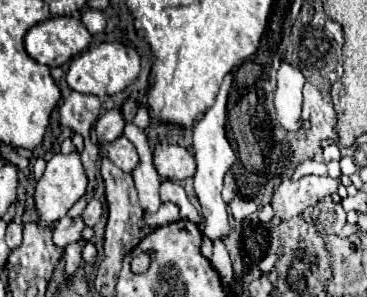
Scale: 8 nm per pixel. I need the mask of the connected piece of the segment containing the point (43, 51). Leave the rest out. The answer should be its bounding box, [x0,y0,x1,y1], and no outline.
[24,16,92,68]

